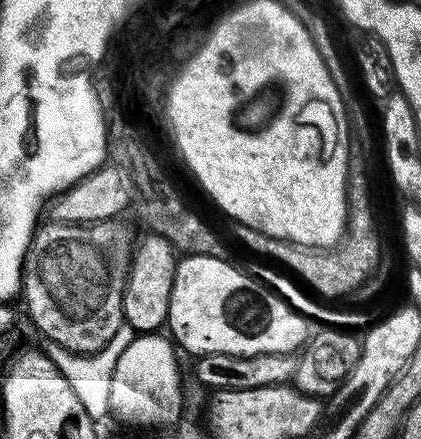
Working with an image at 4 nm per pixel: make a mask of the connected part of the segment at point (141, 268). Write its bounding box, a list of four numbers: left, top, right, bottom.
[123,234,179,334]

